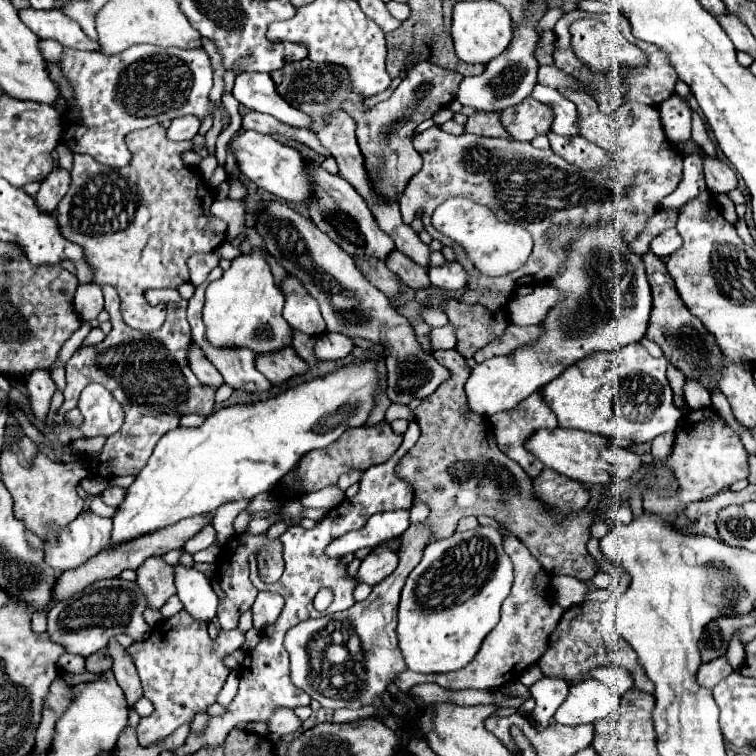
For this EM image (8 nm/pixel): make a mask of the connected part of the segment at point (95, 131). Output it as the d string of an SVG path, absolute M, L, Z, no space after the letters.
M137 44L113 56L63 48L59 68L73 88L77 108L75 130L71 134L71 126L63 126L61 142L65 142L73 154L89 154L111 168L129 164L131 154L125 146L129 132L187 114L205 118L215 110L209 100L213 70L203 48L181 50Z

